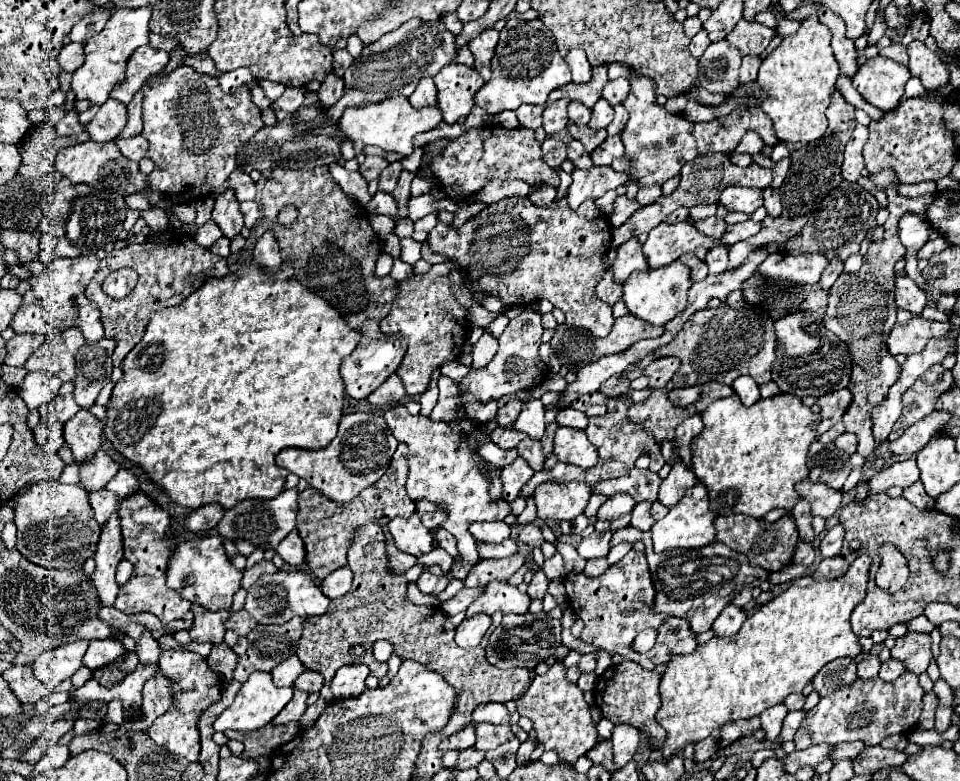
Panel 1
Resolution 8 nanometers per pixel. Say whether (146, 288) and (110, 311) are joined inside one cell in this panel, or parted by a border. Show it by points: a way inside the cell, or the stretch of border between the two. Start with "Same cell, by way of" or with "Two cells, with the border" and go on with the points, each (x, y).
Same cell, by way of (128, 304)

